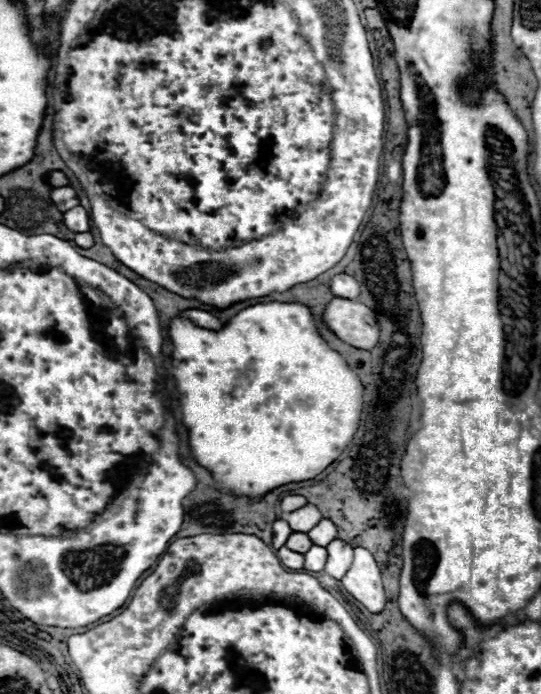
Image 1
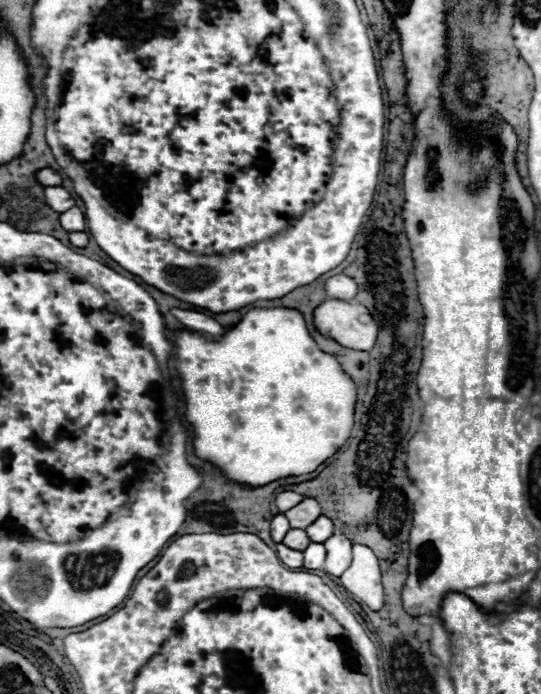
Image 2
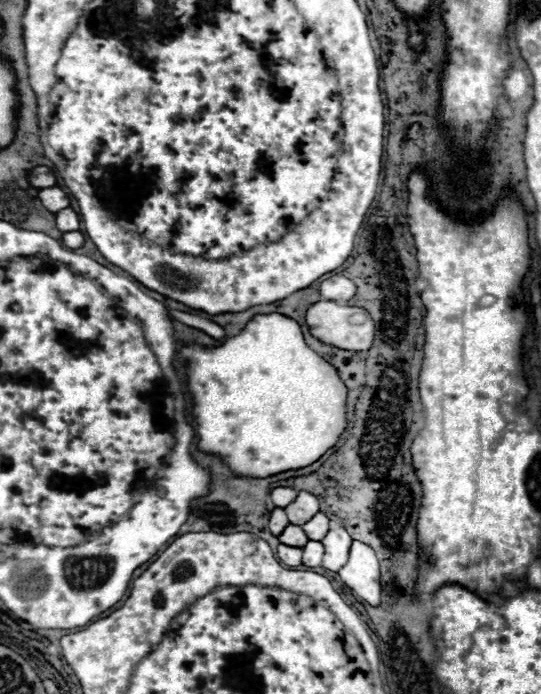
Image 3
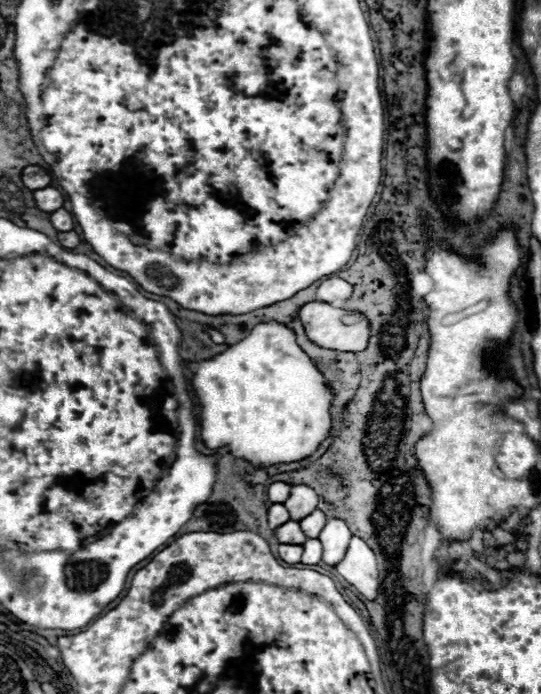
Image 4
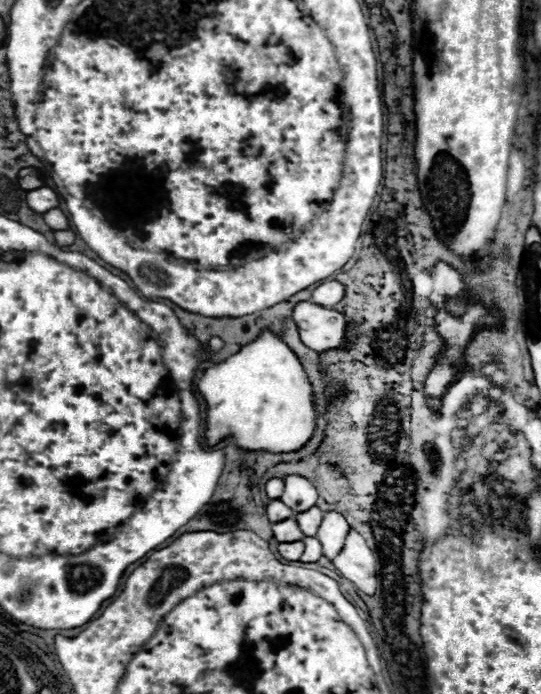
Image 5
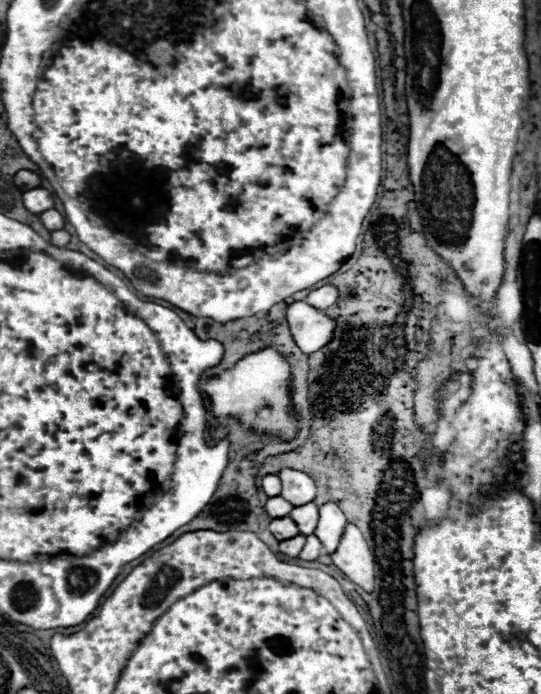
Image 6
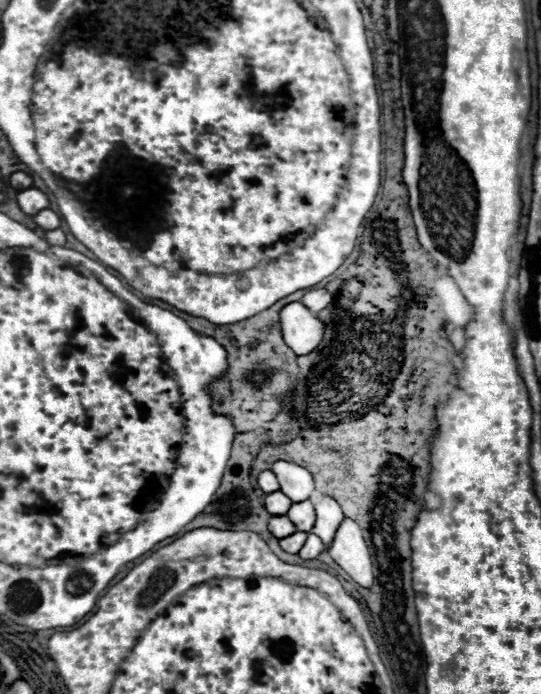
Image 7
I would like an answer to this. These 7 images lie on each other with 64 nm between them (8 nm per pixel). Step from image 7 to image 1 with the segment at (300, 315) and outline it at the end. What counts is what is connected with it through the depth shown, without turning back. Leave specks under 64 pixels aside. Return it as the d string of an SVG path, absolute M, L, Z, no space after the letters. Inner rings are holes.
M332 298L322 312L322 322L346 344L372 350L380 336L380 328L368 306L344 298Z

